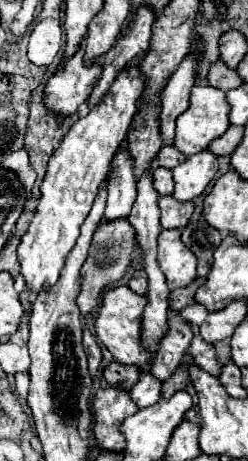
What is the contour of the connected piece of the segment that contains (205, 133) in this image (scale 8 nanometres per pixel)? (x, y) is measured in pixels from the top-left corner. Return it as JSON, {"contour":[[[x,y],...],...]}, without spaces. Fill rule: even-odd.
{"contour":[[[194,86],[192,88],[192,98],[190,98],[190,108],[182,112],[176,120],[176,136],[174,136],[174,146],[182,150],[182,154],[192,156],[196,152],[202,152],[208,148],[208,144],[222,136],[230,126],[230,104],[226,100],[226,92],[216,90],[212,86]]]}

